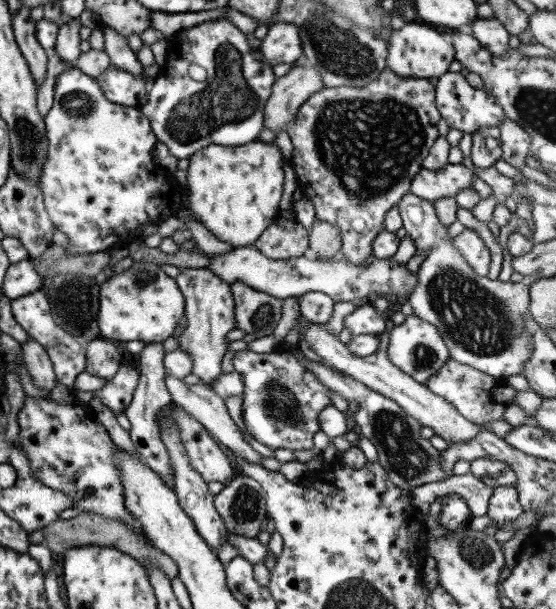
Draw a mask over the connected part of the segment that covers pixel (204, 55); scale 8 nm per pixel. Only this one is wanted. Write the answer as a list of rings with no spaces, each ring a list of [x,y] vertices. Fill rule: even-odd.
[[[222,17],[199,23],[198,25],[180,30],[172,35],[170,41],[167,42],[166,61],[156,70],[155,78],[148,88],[148,99],[140,109],[150,120],[150,125],[152,131],[156,134],[157,141],[164,143],[164,145],[168,147],[169,152],[179,160],[188,159],[188,157],[191,158],[199,149],[208,147],[210,143],[214,143],[214,145],[246,145],[246,143],[258,139],[259,133],[264,127],[264,106],[266,105],[266,100],[268,100],[268,97],[270,97],[272,93],[272,84],[274,84],[275,81],[276,76],[274,75],[274,71],[272,71],[272,66],[268,65],[268,63],[262,59],[262,53],[260,53],[259,49],[250,47],[247,35],[233,22]],[[194,65],[206,71],[206,79],[196,81],[196,79],[190,77],[190,67],[194,67]]]

